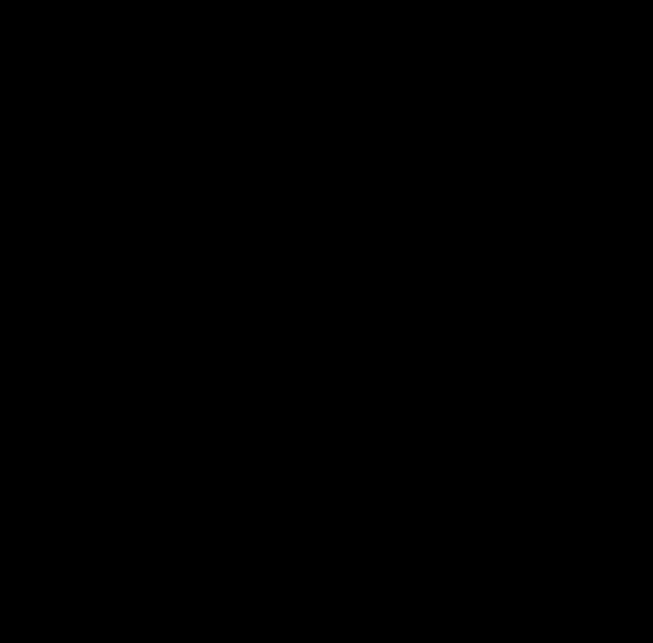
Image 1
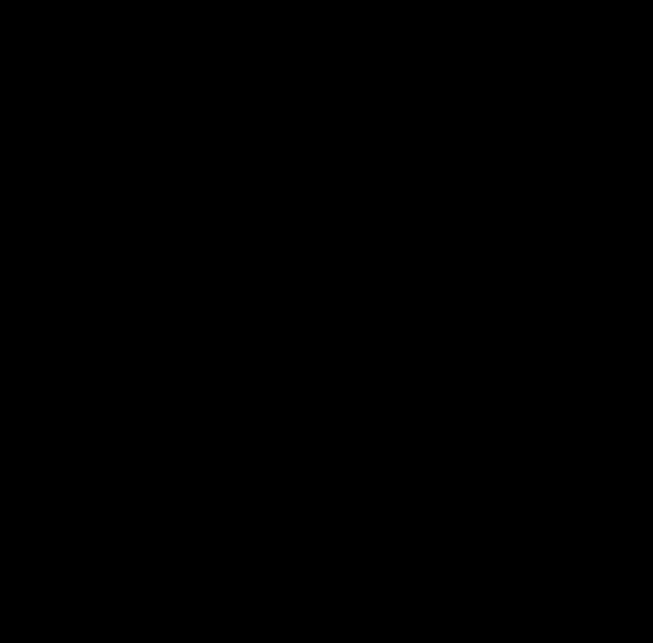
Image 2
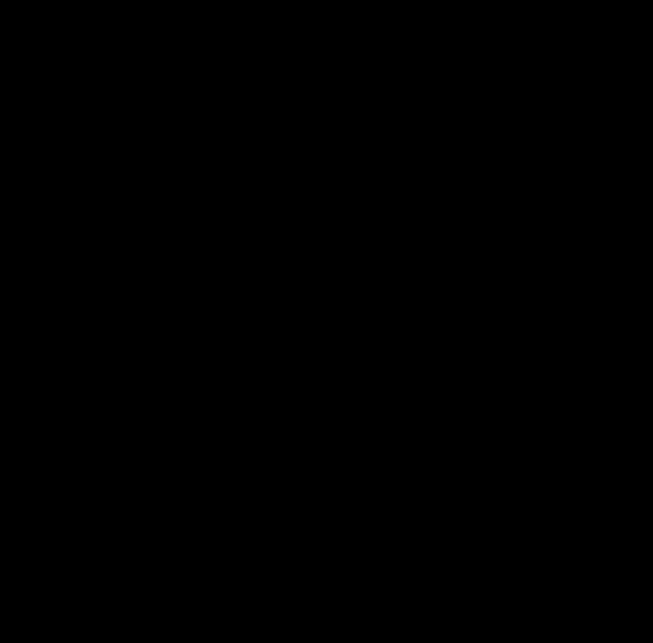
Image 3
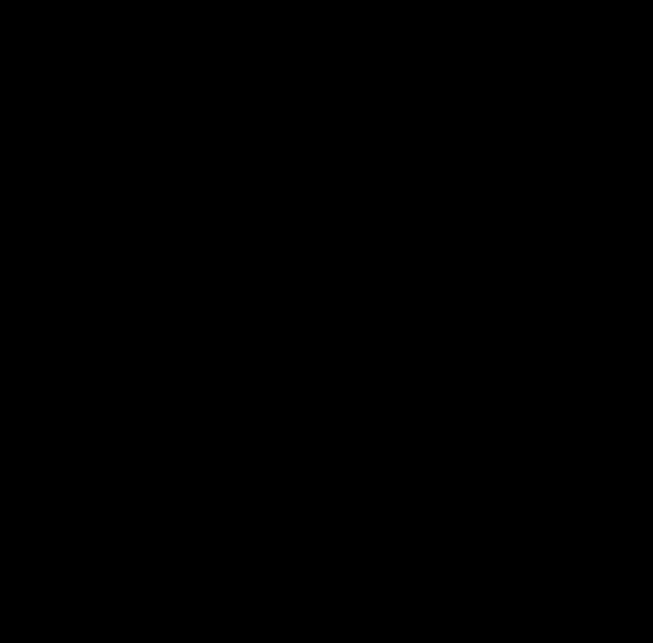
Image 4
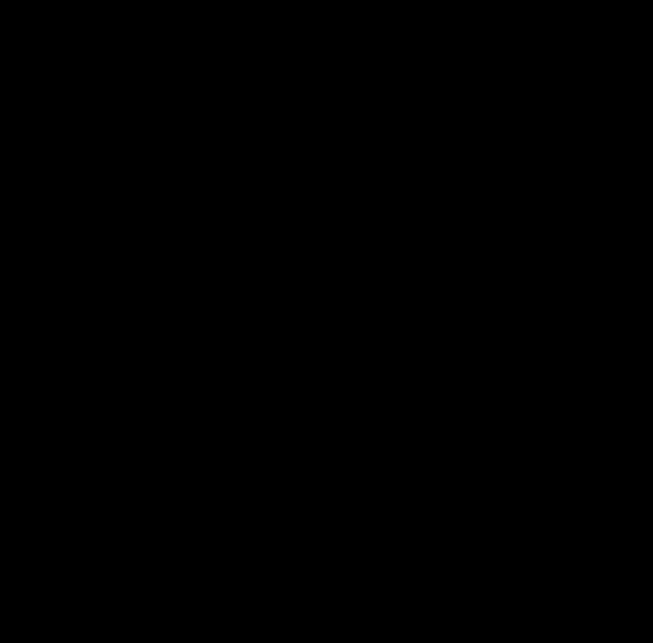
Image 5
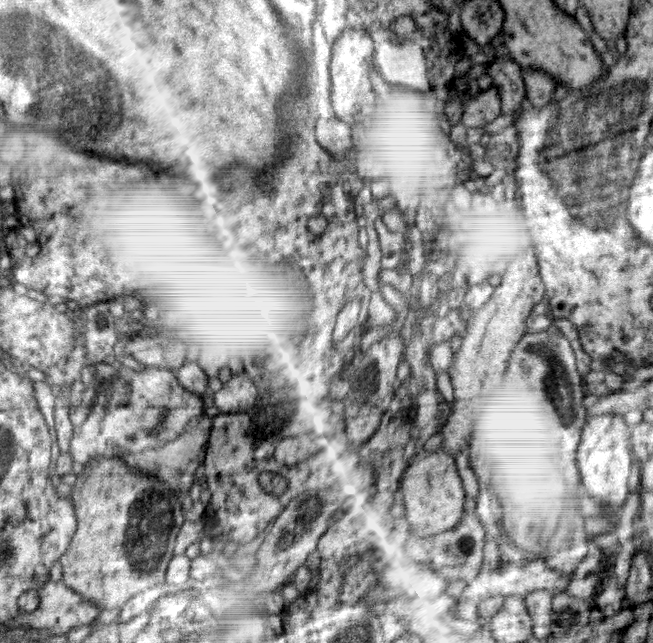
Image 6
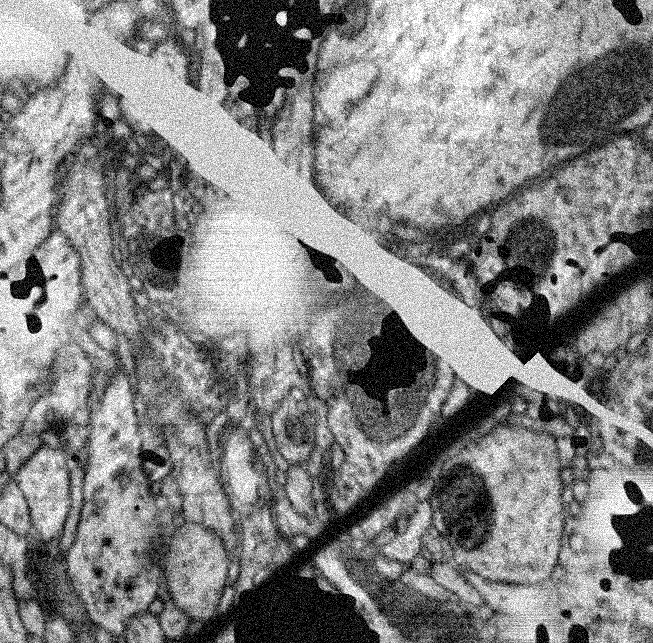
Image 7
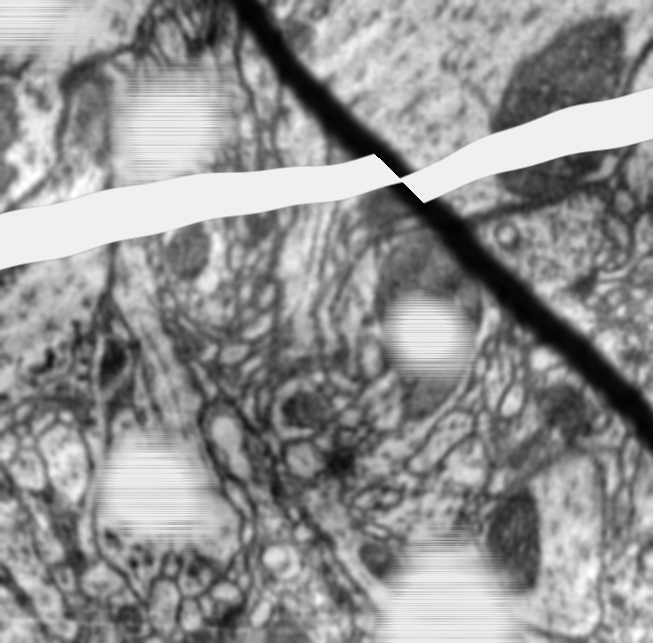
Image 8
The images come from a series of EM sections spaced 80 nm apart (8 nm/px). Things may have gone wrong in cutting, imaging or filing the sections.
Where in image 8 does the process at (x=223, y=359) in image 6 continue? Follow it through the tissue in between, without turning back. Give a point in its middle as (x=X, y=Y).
(x=498, y=378)

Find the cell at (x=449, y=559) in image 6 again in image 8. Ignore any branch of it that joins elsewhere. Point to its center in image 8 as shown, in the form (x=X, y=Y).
(x=195, y=577)

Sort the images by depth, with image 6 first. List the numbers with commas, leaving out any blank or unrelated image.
6, 8, 7

